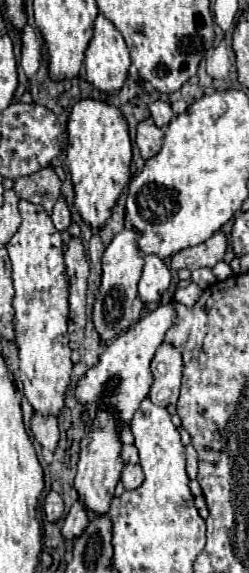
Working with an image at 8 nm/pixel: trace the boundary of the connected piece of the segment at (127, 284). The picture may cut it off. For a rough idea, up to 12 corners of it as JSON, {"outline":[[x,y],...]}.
{"outline":[[138,229],[104,251],[94,325],[102,343],[140,319]]}

